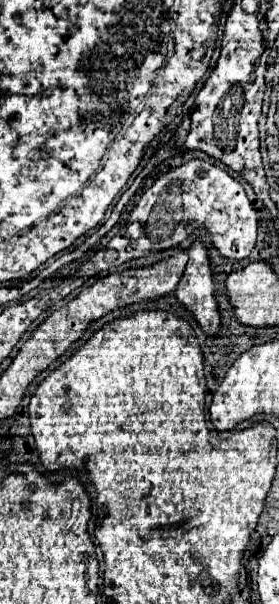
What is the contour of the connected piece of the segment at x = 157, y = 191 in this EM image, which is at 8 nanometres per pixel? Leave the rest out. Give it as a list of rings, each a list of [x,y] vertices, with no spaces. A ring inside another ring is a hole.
[[[191,160],[155,180],[155,184],[139,198],[129,222],[139,222],[143,236],[137,240],[135,250],[131,246],[121,250],[125,252],[125,260],[139,258],[145,252],[175,248],[185,242],[195,228],[203,226],[219,254],[231,262],[247,258],[257,240],[257,212],[241,182],[231,178],[223,168],[201,160]]]

